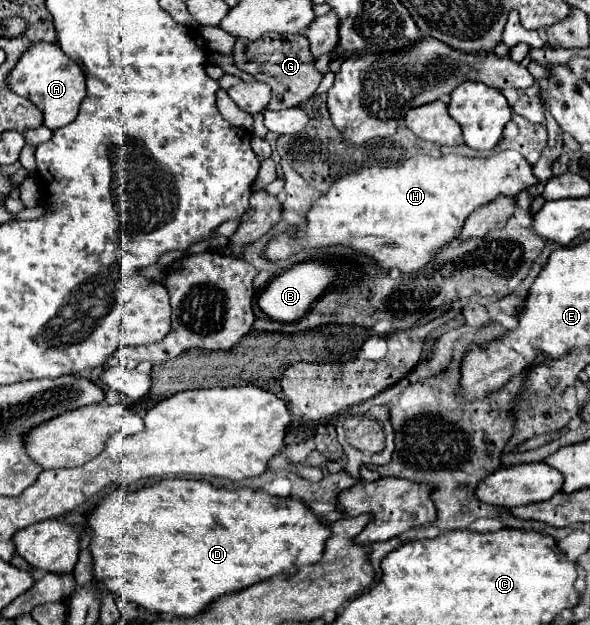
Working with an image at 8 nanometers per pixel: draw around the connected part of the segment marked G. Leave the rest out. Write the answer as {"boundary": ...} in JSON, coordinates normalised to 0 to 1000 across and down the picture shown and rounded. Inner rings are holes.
{"boundary":[[[456,54],[442,64],[408,64],[398,61],[395,99],[405,112],[425,118],[432,128],[442,128],[459,138],[459,160],[453,176],[480,176],[510,170],[537,144],[547,118],[534,109],[534,93],[524,80],[524,64],[510,54]]]}

